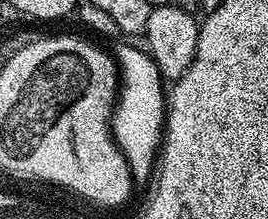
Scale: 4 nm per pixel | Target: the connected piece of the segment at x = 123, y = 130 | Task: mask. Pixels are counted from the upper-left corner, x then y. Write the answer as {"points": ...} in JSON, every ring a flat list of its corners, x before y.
{"points":[[126,41,116,54,116,66,120,72,120,86,112,116,114,140,128,161,131,180,146,185,151,182,160,158,168,95,164,87,162,91,164,80,149,51,141,52]]}

